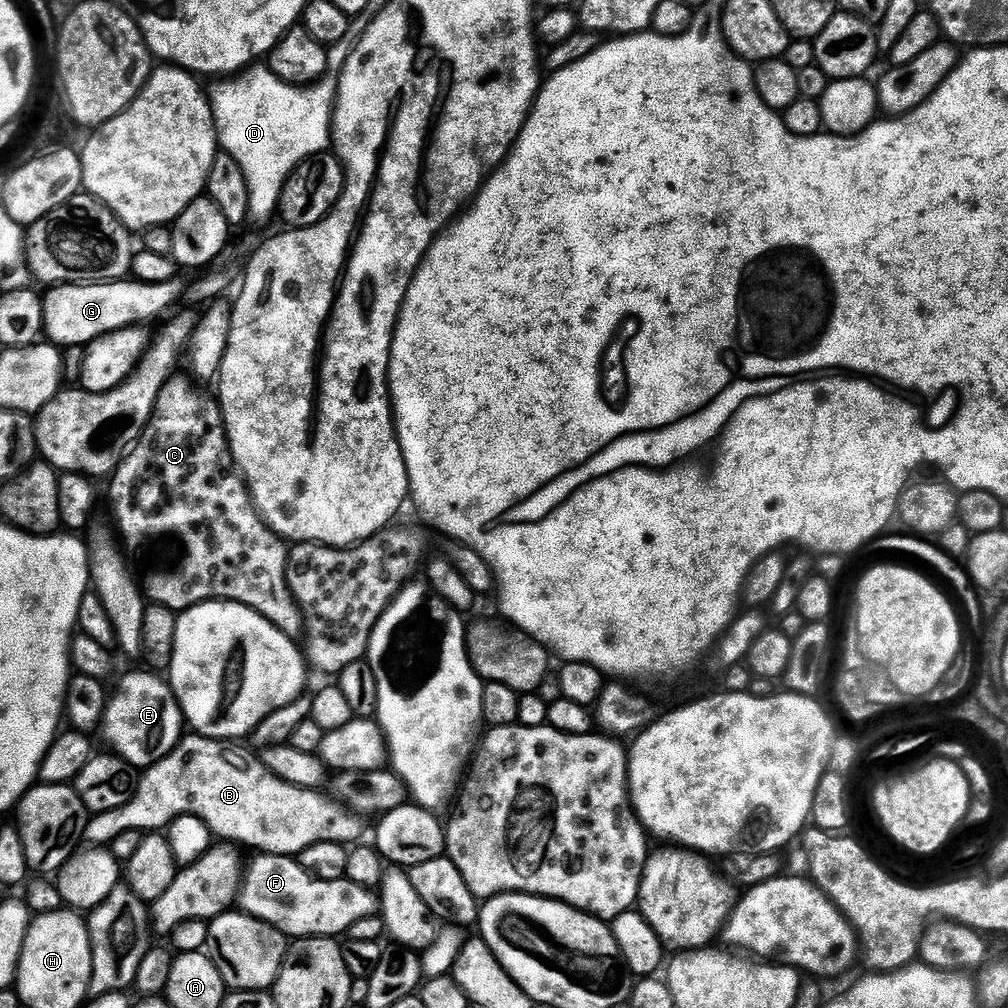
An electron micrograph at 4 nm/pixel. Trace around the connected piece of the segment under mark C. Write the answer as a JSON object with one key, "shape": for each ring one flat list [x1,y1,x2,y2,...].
{"shape":[[173,374,162,386,158,394,158,402,154,402,154,410,150,422,144,427,144,433,132,446,131,452,124,457,120,467,116,469,111,477,112,483,112,512,116,515,115,527,120,527,119,535,122,537,123,547,127,555,134,561,138,569,138,583,147,599,154,604,164,604,173,612,179,614,185,608,192,608,196,604,205,604,207,600,227,600,234,604,245,604,247,608,254,609,258,614,262,614,272,623,275,628,282,630,292,640,299,641,305,635,306,625,304,623,304,613,297,604,292,587,288,585,288,554,289,545,273,530,269,528,265,520,256,511,252,503,252,494,248,491,247,484,244,483,243,476,234,474,232,463,232,452,228,448,228,435,224,429,224,415,220,409,220,401,215,395,212,396,202,389,196,388,197,381,191,375,179,376]]}

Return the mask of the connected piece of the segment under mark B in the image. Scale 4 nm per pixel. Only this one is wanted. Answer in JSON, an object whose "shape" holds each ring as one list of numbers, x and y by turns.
{"shape":[[188,734,176,745,174,751,150,768,143,769,139,777,136,793,120,809,109,812,97,812,89,819,84,828,83,839,92,846,108,846,126,831,138,831,152,834,157,830,167,829,174,818,179,816,197,816,206,822,213,837,233,845,245,844,248,848,269,856,299,857,310,846,318,842,334,842,352,846,364,832,363,815,357,815,343,803,337,802,331,795,311,788,290,786,282,782,264,765,263,759,247,756,242,749,222,740,212,740,209,736]]}

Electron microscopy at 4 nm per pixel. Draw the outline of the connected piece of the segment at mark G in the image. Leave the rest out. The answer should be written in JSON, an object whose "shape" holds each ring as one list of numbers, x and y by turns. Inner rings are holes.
{"shape":[[132,278,115,281,58,284,43,293,44,332,57,346,86,346,118,329,147,323,166,311,180,292,179,283,146,284],[48,292,48,293,47,293]]}

